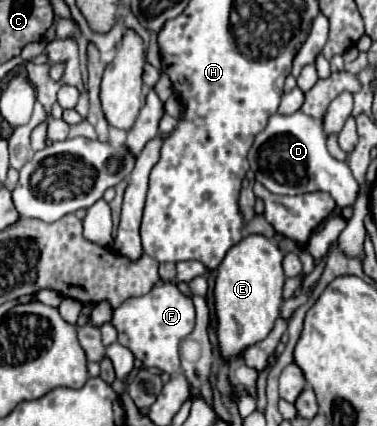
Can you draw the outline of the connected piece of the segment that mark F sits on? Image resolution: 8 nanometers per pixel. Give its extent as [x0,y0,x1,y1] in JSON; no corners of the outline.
[112,282,194,376]

